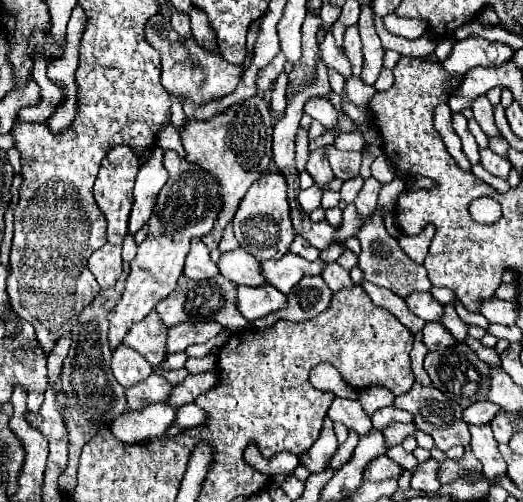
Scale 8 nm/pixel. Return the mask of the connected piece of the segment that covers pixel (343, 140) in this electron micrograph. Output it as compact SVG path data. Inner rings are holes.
M359 132L355 134L337 134L337 140L333 144L337 150L357 150L361 152L363 146L365 146L365 140Z

